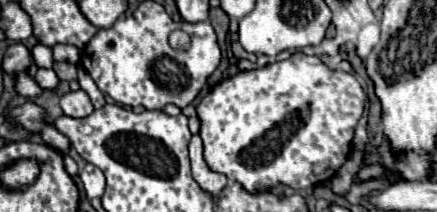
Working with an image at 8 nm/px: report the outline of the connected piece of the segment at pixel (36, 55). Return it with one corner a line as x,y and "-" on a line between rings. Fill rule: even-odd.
36,42
36,46
32,48
32,60
40,68
52,68
52,64
54,64
52,48
46,46
46,44
42,44
42,42

